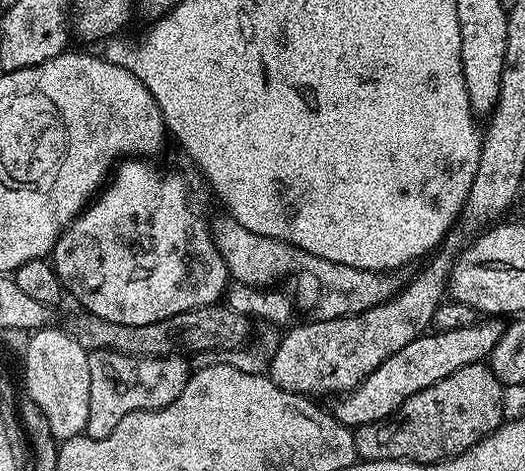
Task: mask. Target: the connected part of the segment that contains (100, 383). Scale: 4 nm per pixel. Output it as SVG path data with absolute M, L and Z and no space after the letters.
M93 351L90 361L90 417L87 436L101 439L114 429L122 417L131 411L156 411L170 405L188 384L190 366L183 354L165 355L163 359L141 359L135 355L123 355L117 351Z

